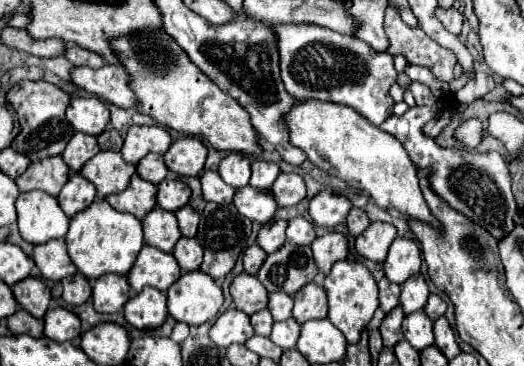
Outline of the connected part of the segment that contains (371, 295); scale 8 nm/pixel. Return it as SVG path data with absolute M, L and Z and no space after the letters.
M339 260L325 276L323 288L329 296L329 320L343 332L349 344L355 344L361 338L361 330L373 318L373 312L379 308L377 282L373 280L373 274L361 262Z

